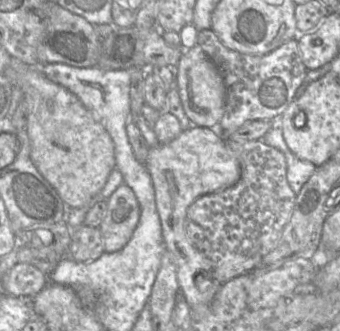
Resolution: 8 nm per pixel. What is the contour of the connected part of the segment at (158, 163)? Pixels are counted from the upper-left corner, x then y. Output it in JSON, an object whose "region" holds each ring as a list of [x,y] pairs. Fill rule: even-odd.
{"region":[[[195,125],[182,131],[167,144],[150,147],[144,166],[154,186],[165,248],[174,258],[180,291],[193,314],[196,306],[211,305],[221,283],[213,277],[210,258],[203,255],[186,234],[187,209],[200,196],[235,185],[240,179],[241,167],[225,137],[217,129]]]}

